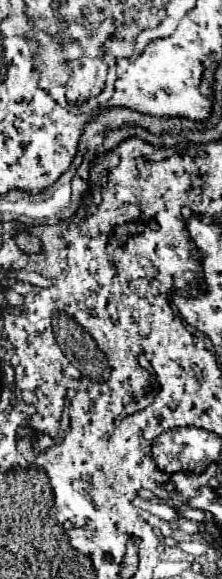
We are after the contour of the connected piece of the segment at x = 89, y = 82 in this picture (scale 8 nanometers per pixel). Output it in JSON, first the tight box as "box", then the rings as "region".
{"box":[66,56,108,105],"region":[[[83,56],[78,60],[67,62],[66,65],[72,70],[66,89],[69,103],[80,105],[102,91],[108,68],[101,59]]]}

